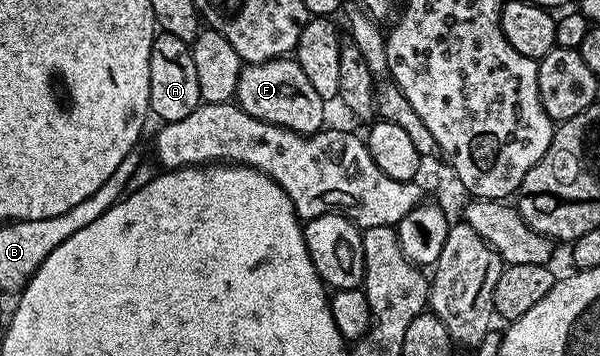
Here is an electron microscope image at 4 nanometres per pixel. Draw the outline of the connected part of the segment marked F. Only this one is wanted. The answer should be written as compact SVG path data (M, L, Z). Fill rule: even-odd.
M294 59L245 64L240 70L240 78L236 83L234 101L250 115L295 133L305 135L319 133L325 124L325 102L318 95L318 91L314 91L310 79L306 79L302 67Z

